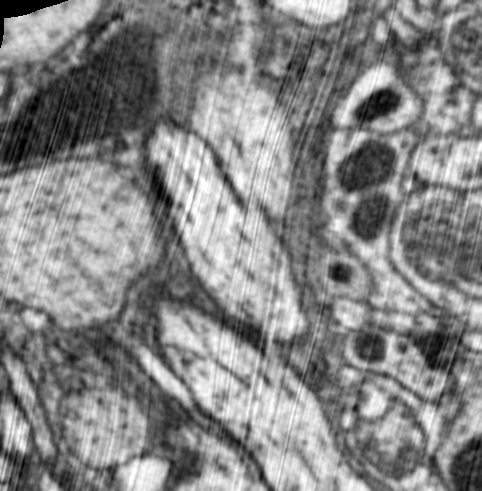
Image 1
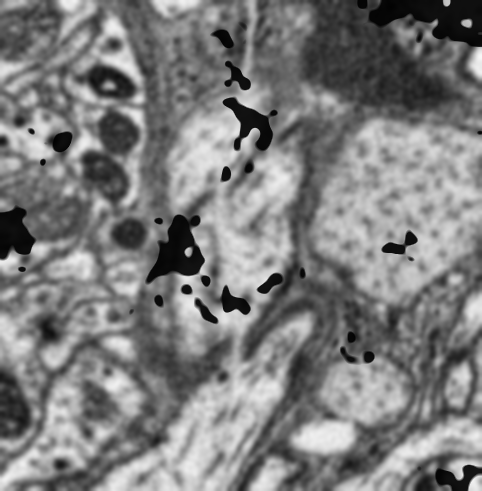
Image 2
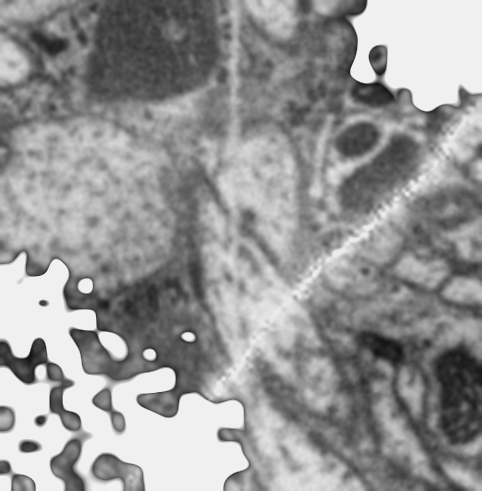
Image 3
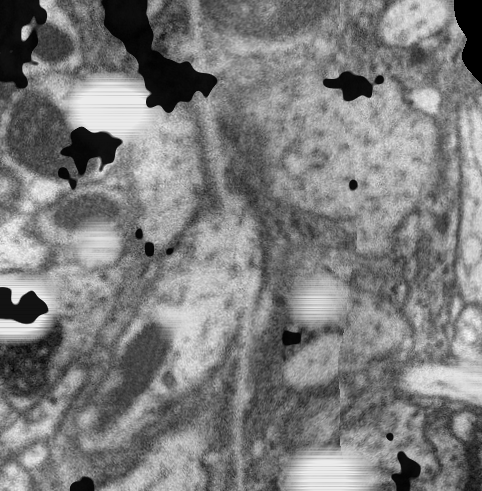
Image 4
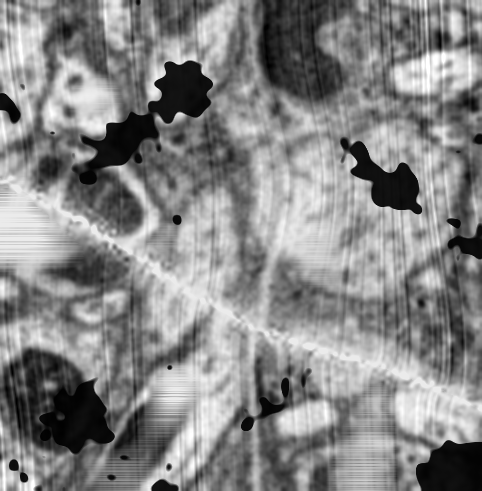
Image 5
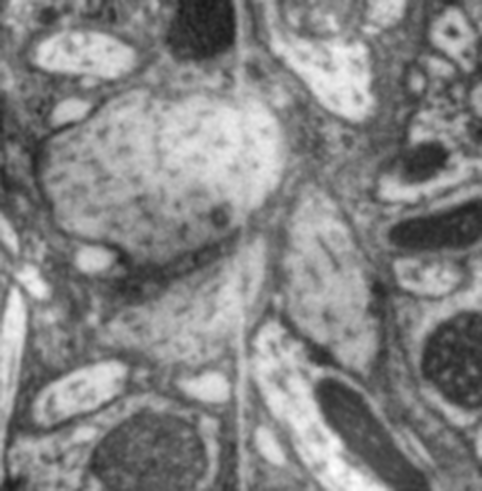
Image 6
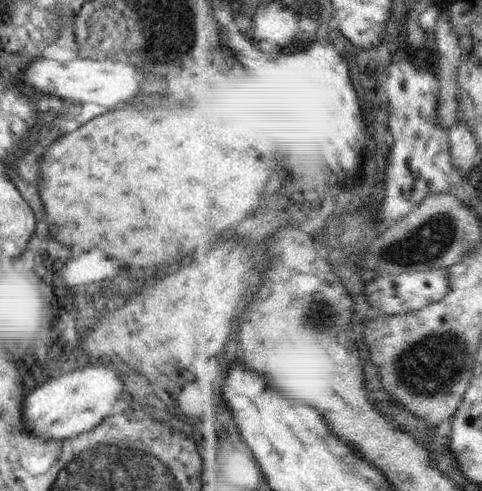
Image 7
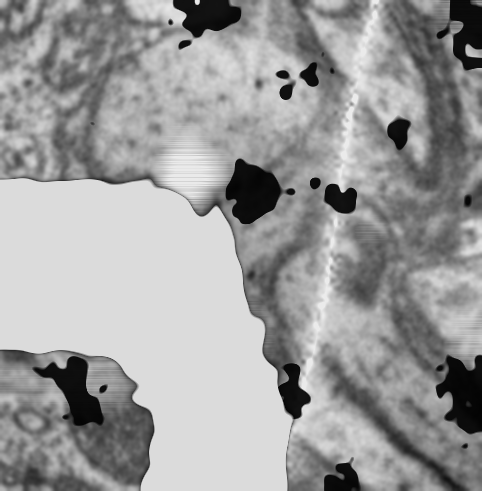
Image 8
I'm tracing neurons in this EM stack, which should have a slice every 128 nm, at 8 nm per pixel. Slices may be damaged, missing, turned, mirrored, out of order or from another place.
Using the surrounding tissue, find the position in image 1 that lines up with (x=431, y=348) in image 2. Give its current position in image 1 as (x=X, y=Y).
(x=43, y=365)

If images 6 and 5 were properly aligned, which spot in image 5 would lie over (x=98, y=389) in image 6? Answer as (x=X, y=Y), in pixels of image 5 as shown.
(x=397, y=404)

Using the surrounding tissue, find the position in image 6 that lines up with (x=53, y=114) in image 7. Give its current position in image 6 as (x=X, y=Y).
(x=82, y=90)

